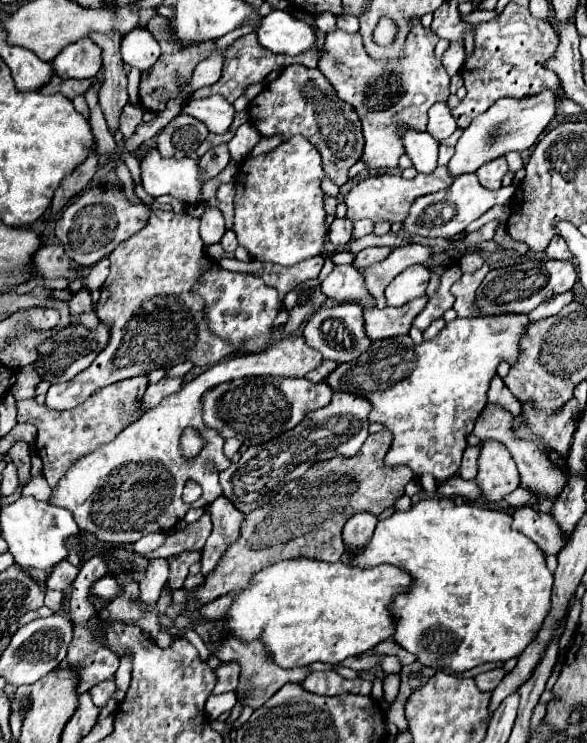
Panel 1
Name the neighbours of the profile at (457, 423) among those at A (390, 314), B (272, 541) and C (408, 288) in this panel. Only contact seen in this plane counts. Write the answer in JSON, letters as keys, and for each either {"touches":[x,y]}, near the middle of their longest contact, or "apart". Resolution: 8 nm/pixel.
{"A":{"touches":[390,337]},"B":{"touches":[389,451]},"C":"apart"}

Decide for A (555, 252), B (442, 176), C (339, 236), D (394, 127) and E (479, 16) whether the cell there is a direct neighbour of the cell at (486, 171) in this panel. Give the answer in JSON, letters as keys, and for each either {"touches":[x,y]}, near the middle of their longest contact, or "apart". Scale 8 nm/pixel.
{"A":"apart","B":"apart","C":"apart","D":"apart","E":"apart"}

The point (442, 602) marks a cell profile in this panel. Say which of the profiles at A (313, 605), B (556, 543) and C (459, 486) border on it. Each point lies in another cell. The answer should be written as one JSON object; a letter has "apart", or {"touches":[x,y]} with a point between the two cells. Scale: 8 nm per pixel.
{"A":{"touches":[379,565]},"B":{"touches":[526,535]},"C":{"touches":[444,496]}}

